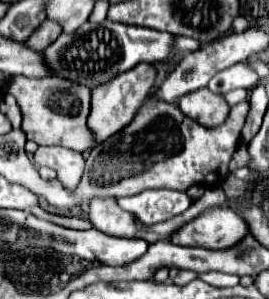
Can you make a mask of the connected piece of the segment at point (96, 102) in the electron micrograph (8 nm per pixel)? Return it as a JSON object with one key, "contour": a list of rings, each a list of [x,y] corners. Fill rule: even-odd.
{"contour":[[[141,62],[141,64],[137,64],[137,68],[117,76],[109,84],[93,88],[93,92],[91,92],[91,112],[89,112],[87,124],[89,124],[89,130],[95,136],[95,142],[107,140],[109,136],[119,132],[121,128],[125,128],[133,120],[135,112],[145,102],[149,88],[153,86],[153,80],[155,80],[155,68],[147,62]]]}

